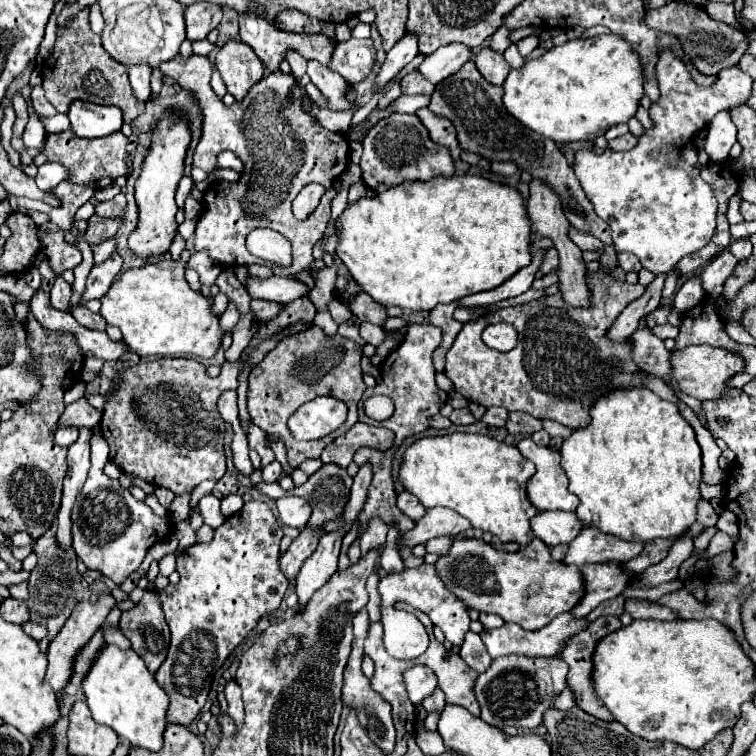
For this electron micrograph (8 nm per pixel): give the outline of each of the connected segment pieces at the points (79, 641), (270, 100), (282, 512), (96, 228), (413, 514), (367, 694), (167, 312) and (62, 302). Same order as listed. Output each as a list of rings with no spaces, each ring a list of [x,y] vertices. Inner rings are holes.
[[[102,594],[96,604],[92,604],[92,602],[80,602],[80,604],[76,604],[72,616],[68,618],[68,622],[64,624],[64,628],[60,630],[60,634],[50,642],[48,652],[46,652],[46,656],[48,656],[46,680],[48,680],[48,684],[54,688],[54,692],[56,692],[58,698],[62,696],[62,690],[66,688],[68,678],[72,676],[72,666],[74,666],[76,654],[84,648],[84,644],[90,642],[92,634],[96,634],[96,630],[104,624],[104,620],[106,620],[106,616],[108,616],[108,612],[112,610],[114,604],[116,604],[114,598],[112,598],[112,596],[106,596],[106,594]]]
[[[178,56],[178,58],[172,58],[170,62],[164,62],[160,66],[160,70],[162,70],[162,74],[170,74],[176,84],[180,84],[184,90],[188,90],[200,108],[202,136],[200,136],[200,142],[194,150],[193,165],[207,173],[211,172],[216,167],[218,152],[222,152],[222,150],[232,150],[244,162],[244,170],[240,172],[238,182],[216,182],[216,184],[210,184],[210,188],[206,188],[202,216],[198,218],[198,226],[196,226],[196,234],[194,234],[196,250],[198,252],[206,250],[208,254],[212,254],[212,260],[218,260],[220,264],[262,262],[260,258],[256,258],[248,252],[246,236],[248,236],[248,232],[252,232],[254,228],[260,228],[260,226],[272,228],[284,236],[288,236],[288,240],[292,242],[292,264],[288,268],[272,266],[272,272],[274,272],[274,276],[298,280],[296,274],[310,270],[310,266],[314,262],[312,248],[324,236],[326,224],[330,220],[332,198],[338,194],[336,190],[332,190],[332,182],[348,168],[348,140],[346,140],[346,136],[326,130],[324,126],[320,126],[316,116],[312,116],[308,110],[304,110],[300,86],[296,82],[294,74],[284,74],[282,70],[276,70],[276,72],[264,76],[258,82],[258,86],[252,86],[252,90],[244,96],[244,100],[238,100],[232,106],[224,106],[224,102],[220,98],[216,98],[214,90],[210,88],[210,60],[206,56],[192,56],[190,60],[184,60],[182,56]],[[308,182],[324,184],[326,194],[322,196],[320,206],[306,220],[298,220],[292,214],[292,200]]]
[[[282,496],[276,500],[280,520],[290,528],[302,528],[310,518],[310,504],[298,496]]]
[[[96,214],[90,216],[88,228],[86,228],[86,240],[90,246],[98,246],[104,240],[110,240],[116,236],[118,228],[122,226],[122,216],[118,218],[98,218]]]
[[[400,492],[396,504],[398,504],[398,508],[400,508],[408,518],[412,518],[414,522],[420,520],[420,518],[424,516],[424,512],[426,512],[426,508],[420,504],[420,500],[418,500],[416,496],[412,496],[410,492]]]
[[[363,608],[356,614],[356,628],[354,628],[354,644],[352,644],[352,652],[344,670],[344,688],[342,688],[342,702],[350,708],[350,710],[360,710],[360,714],[356,714],[356,718],[360,718],[360,726],[364,726],[364,730],[368,730],[368,736],[372,738],[372,742],[376,742],[376,746],[380,746],[380,750],[384,754],[390,754],[394,750],[394,724],[392,724],[392,716],[390,716],[390,706],[388,702],[384,702],[384,698],[380,698],[380,694],[376,694],[376,690],[372,690],[370,686],[370,678],[364,676],[362,672],[362,654],[364,654],[364,638],[366,638],[366,630],[368,630],[370,621],[367,610]]]
[[[185,249],[178,261],[161,259],[158,262],[148,262],[140,268],[130,268],[126,270],[104,294],[100,314],[106,318],[110,326],[118,326],[124,344],[128,346],[130,352],[136,352],[138,356],[186,356],[194,354],[200,358],[212,358],[222,342],[222,330],[218,326],[218,318],[212,314],[212,308],[208,300],[200,294],[194,292],[186,278],[184,278],[184,264],[189,260],[191,254]]]
[[[60,276],[52,290],[50,290],[50,304],[56,308],[56,310],[68,310],[68,304],[70,304],[70,296],[72,296],[72,286]]]

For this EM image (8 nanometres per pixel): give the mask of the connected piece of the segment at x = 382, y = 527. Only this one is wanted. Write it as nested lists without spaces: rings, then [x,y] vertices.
[[[372,518],[372,522],[368,522],[364,534],[360,536],[362,554],[366,554],[372,548],[382,546],[386,542],[386,534],[388,534],[388,526],[384,522],[380,522],[378,518]]]

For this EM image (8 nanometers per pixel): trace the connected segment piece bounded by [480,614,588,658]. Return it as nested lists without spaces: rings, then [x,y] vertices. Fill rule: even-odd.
[[[560,614],[556,620],[552,620],[548,626],[544,626],[544,630],[524,630],[522,626],[506,622],[502,628],[483,630],[480,638],[486,644],[488,654],[492,658],[508,656],[508,654],[520,654],[520,656],[528,656],[528,658],[534,658],[534,656],[558,656],[562,642],[566,638],[578,634],[586,626],[588,626],[586,620],[574,620],[570,614]]]

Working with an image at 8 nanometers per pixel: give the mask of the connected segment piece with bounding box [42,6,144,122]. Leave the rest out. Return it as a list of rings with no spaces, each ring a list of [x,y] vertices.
[[[86,6],[72,20],[68,20],[66,26],[56,28],[56,46],[42,70],[42,76],[44,76],[42,86],[44,86],[46,98],[62,114],[68,112],[68,106],[72,100],[88,100],[104,106],[112,104],[122,110],[124,122],[132,122],[144,112],[144,104],[138,102],[132,94],[132,88],[128,82],[128,68],[112,62],[112,58],[102,48],[100,36],[90,30],[88,12],[90,8]]]

